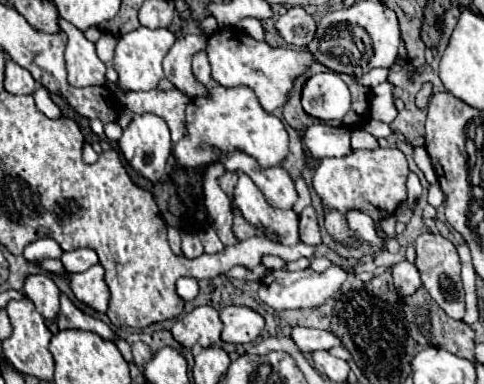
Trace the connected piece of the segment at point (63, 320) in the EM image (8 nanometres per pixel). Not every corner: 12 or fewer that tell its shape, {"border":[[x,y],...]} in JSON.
{"border":[[66,295],[56,325],[96,333],[116,341],[114,331],[100,319],[76,309]]}

